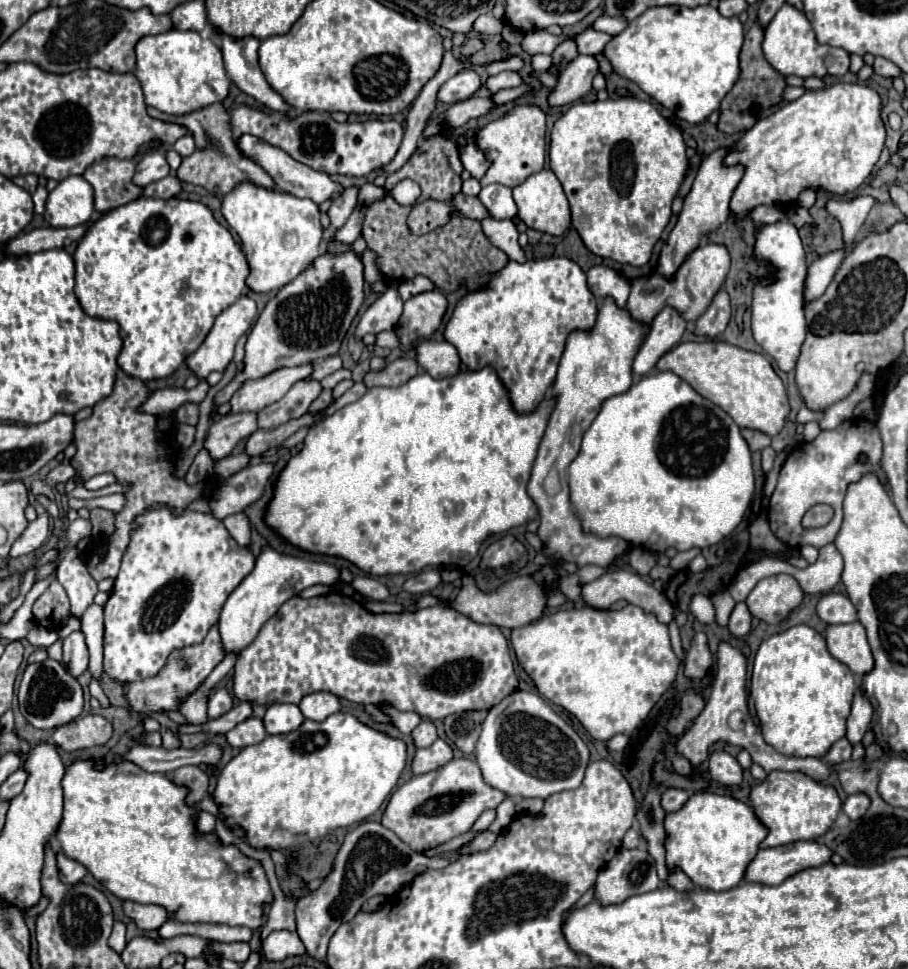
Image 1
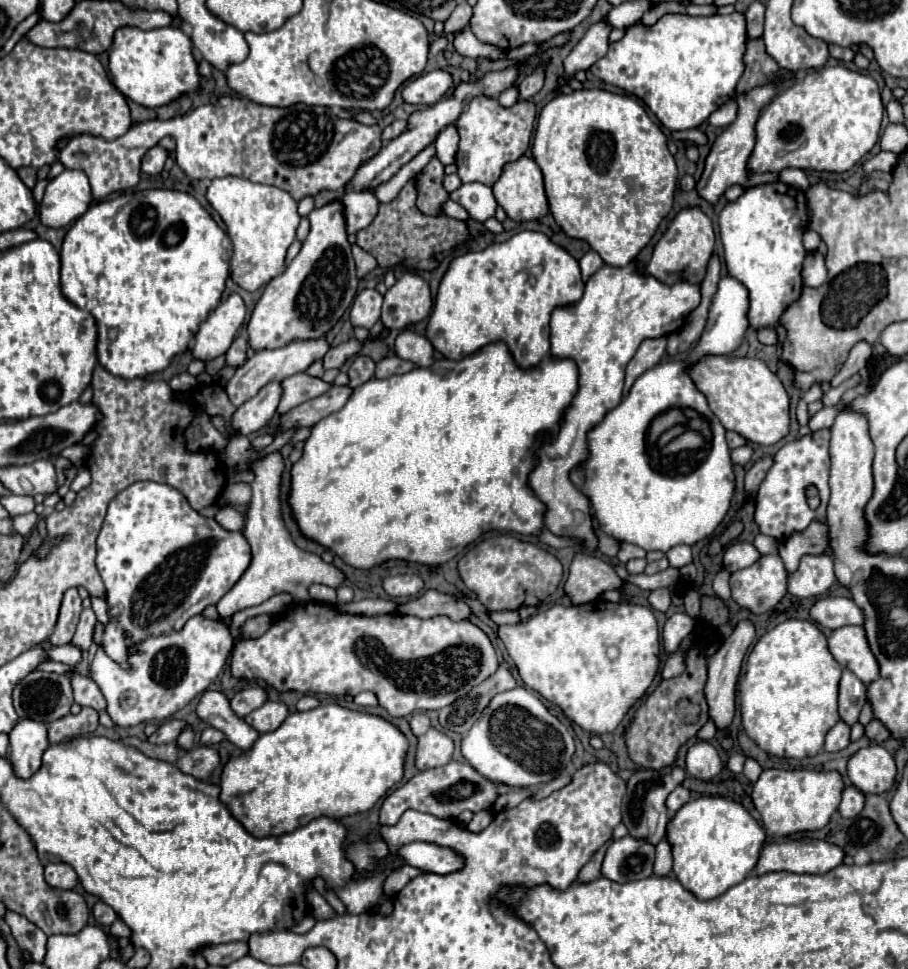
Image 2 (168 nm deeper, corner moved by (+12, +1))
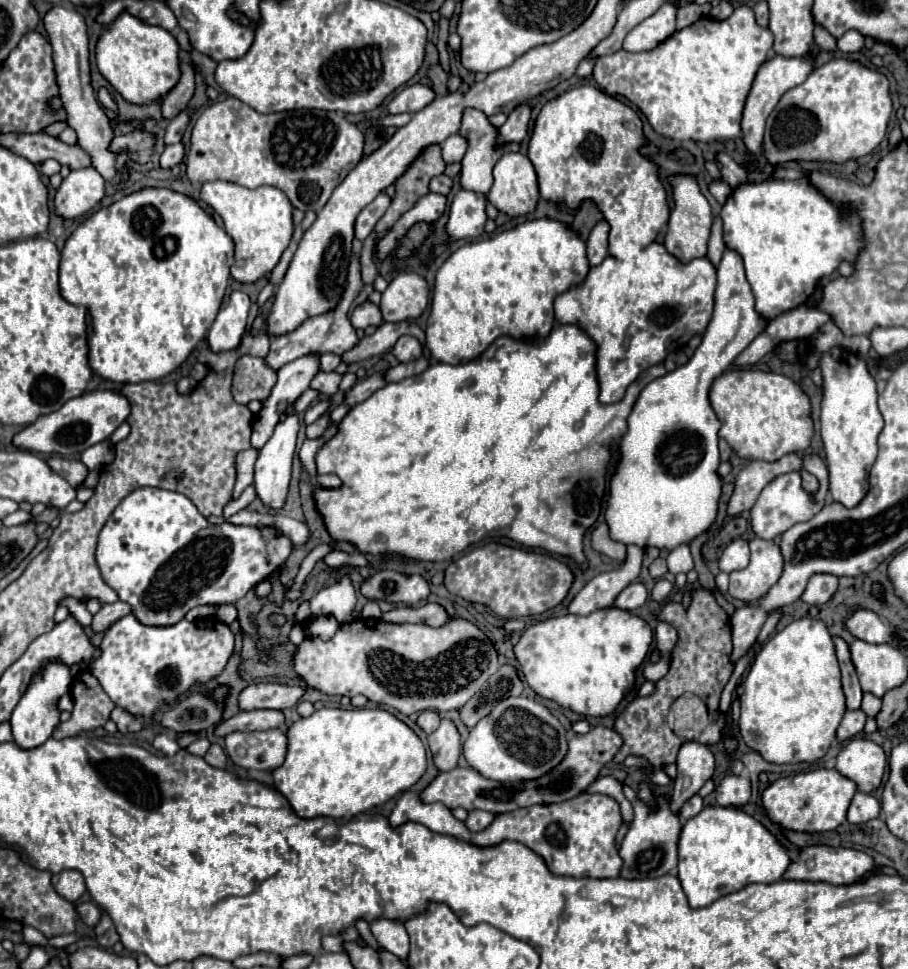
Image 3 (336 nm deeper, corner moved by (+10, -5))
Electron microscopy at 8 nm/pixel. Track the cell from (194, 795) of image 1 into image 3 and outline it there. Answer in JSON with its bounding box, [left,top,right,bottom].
[204,745,226,769]

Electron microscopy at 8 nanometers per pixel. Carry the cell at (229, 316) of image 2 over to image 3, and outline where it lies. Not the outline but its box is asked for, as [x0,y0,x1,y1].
[208,291,250,353]

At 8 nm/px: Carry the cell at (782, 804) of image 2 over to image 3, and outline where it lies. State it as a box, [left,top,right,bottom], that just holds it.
[762,769,856,833]

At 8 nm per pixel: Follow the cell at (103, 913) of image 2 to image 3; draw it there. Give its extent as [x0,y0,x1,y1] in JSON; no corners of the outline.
[76,903,102,927]

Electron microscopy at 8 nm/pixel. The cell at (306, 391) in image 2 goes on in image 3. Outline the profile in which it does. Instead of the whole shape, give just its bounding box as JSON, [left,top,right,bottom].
[310,371,342,397]

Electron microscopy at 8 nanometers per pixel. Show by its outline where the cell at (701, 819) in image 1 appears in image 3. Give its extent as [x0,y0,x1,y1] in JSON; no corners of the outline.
[678,807,790,907]

